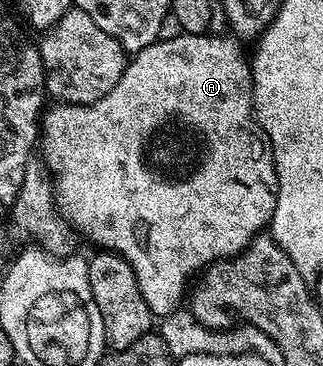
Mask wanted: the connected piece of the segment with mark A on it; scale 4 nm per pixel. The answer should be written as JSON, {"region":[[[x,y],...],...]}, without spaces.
{"region":[[[180,36],[180,39],[177,42],[163,42],[163,40],[157,40],[151,42],[145,50],[137,50],[135,51],[134,57],[136,59],[129,61],[127,65],[124,67],[124,71],[122,72],[122,76],[120,77],[120,82],[114,84],[112,90],[108,90],[104,95],[97,98],[95,101],[89,102],[87,104],[56,104],[53,105],[53,110],[49,112],[48,115],[43,115],[42,125],[38,130],[38,150],[41,150],[44,153],[44,158],[46,161],[52,165],[52,174],[56,177],[56,182],[54,181],[55,189],[58,191],[58,206],[60,202],[60,206],[64,209],[64,218],[63,221],[67,223],[69,227],[77,228],[76,226],[80,226],[79,233],[81,235],[88,234],[88,238],[92,242],[97,242],[97,247],[103,248],[105,251],[119,254],[121,258],[124,258],[125,261],[129,263],[132,269],[132,274],[136,278],[136,284],[140,289],[140,295],[144,297],[144,302],[148,306],[149,311],[153,315],[160,314],[159,316],[167,316],[172,313],[181,305],[182,300],[180,297],[185,297],[186,287],[189,285],[188,277],[191,276],[195,270],[197,272],[203,271],[205,268],[212,265],[214,262],[221,261],[225,258],[232,258],[234,255],[240,253],[240,251],[246,249],[248,247],[249,242],[252,241],[253,238],[257,237],[261,233],[260,230],[269,225],[272,221],[272,209],[276,206],[276,195],[274,193],[273,187],[271,185],[268,186],[264,183],[264,173],[269,173],[270,170],[270,158],[266,153],[266,139],[258,129],[258,123],[254,117],[254,111],[250,105],[250,62],[247,57],[240,58],[240,46],[236,42],[231,42],[228,38],[210,38],[211,36],[199,36],[199,37],[191,37],[191,36]]]}

